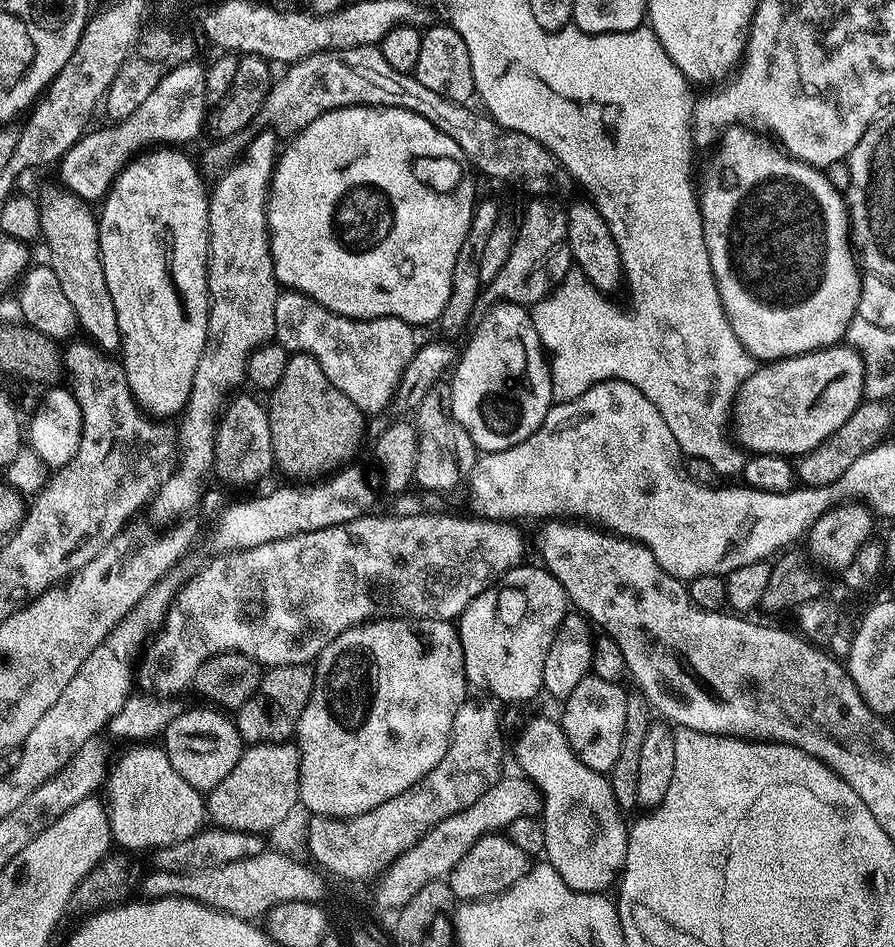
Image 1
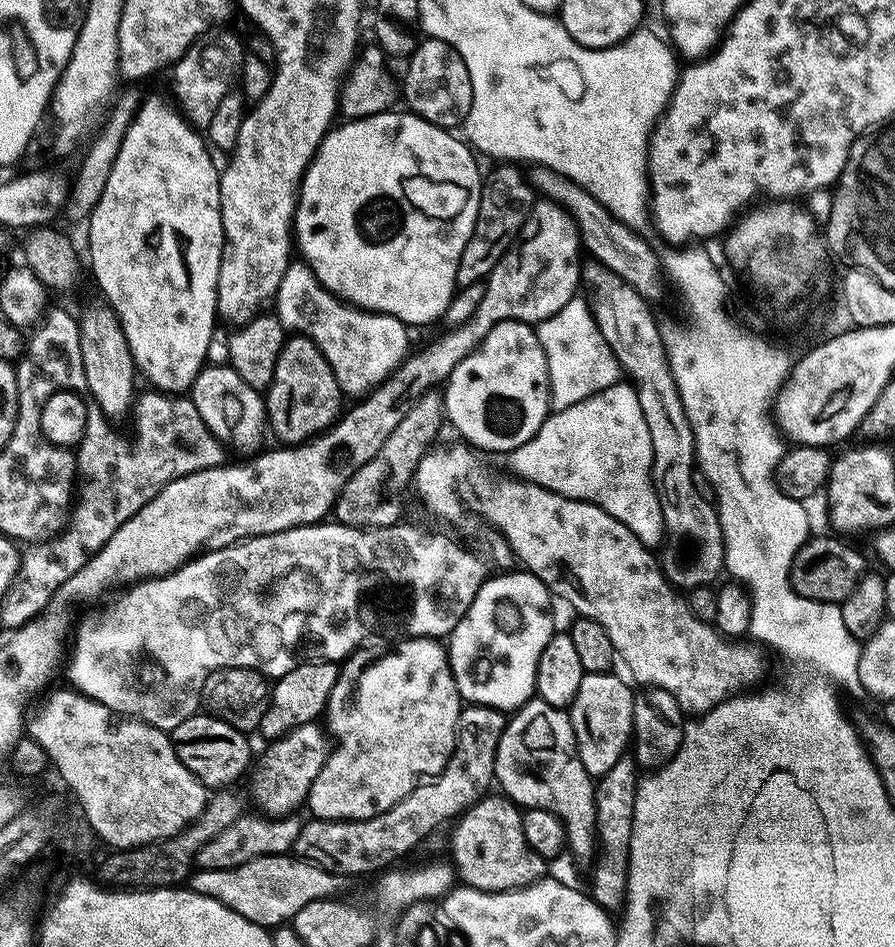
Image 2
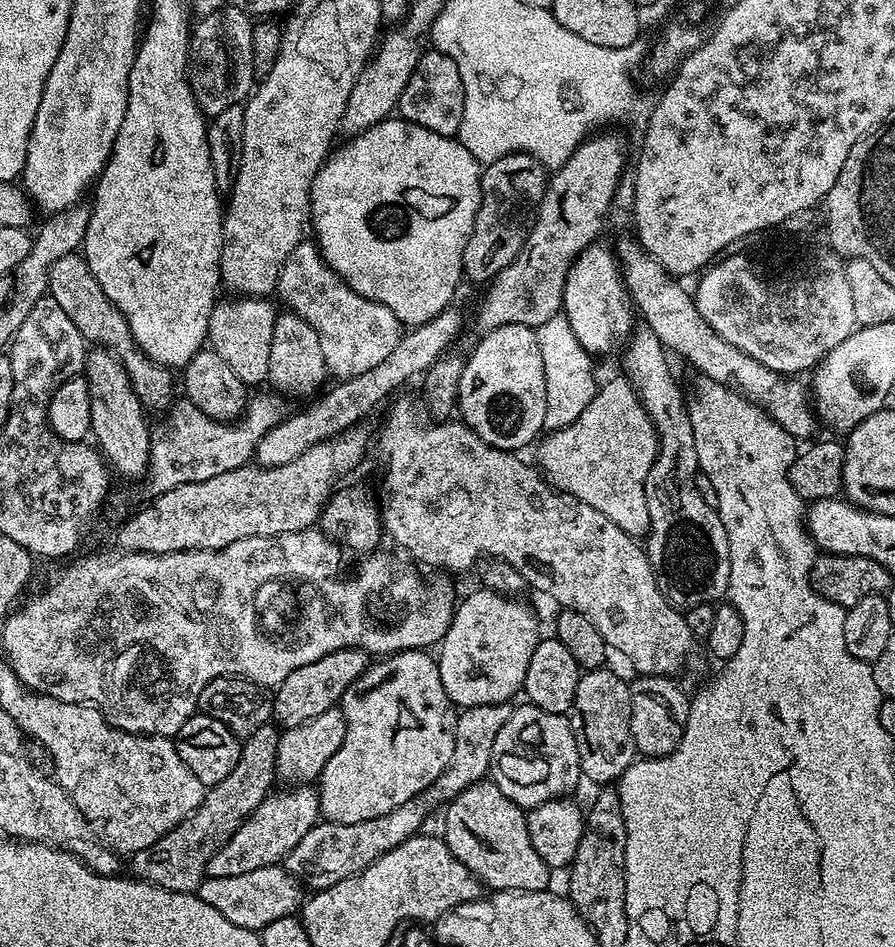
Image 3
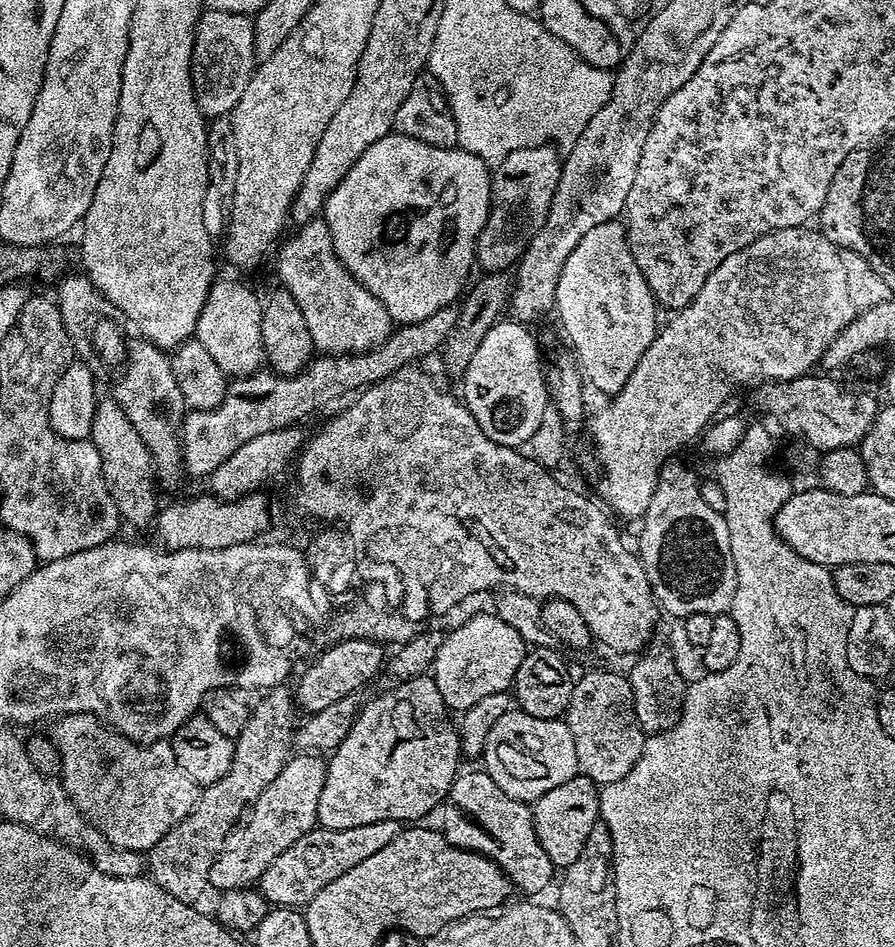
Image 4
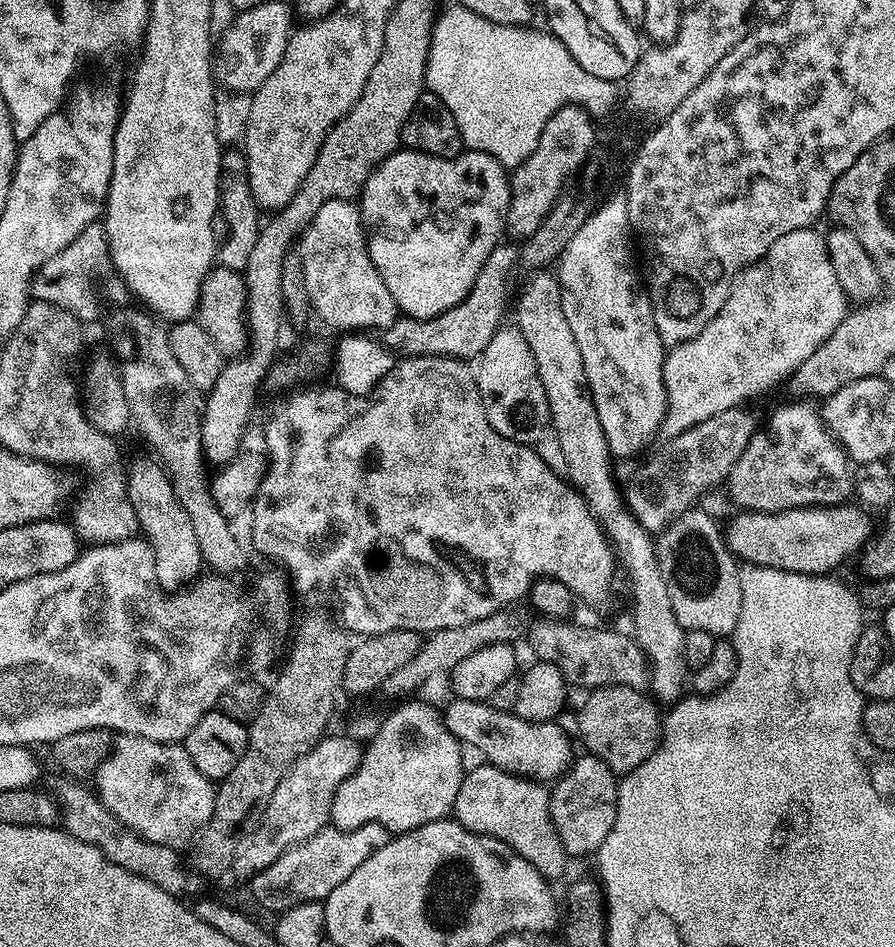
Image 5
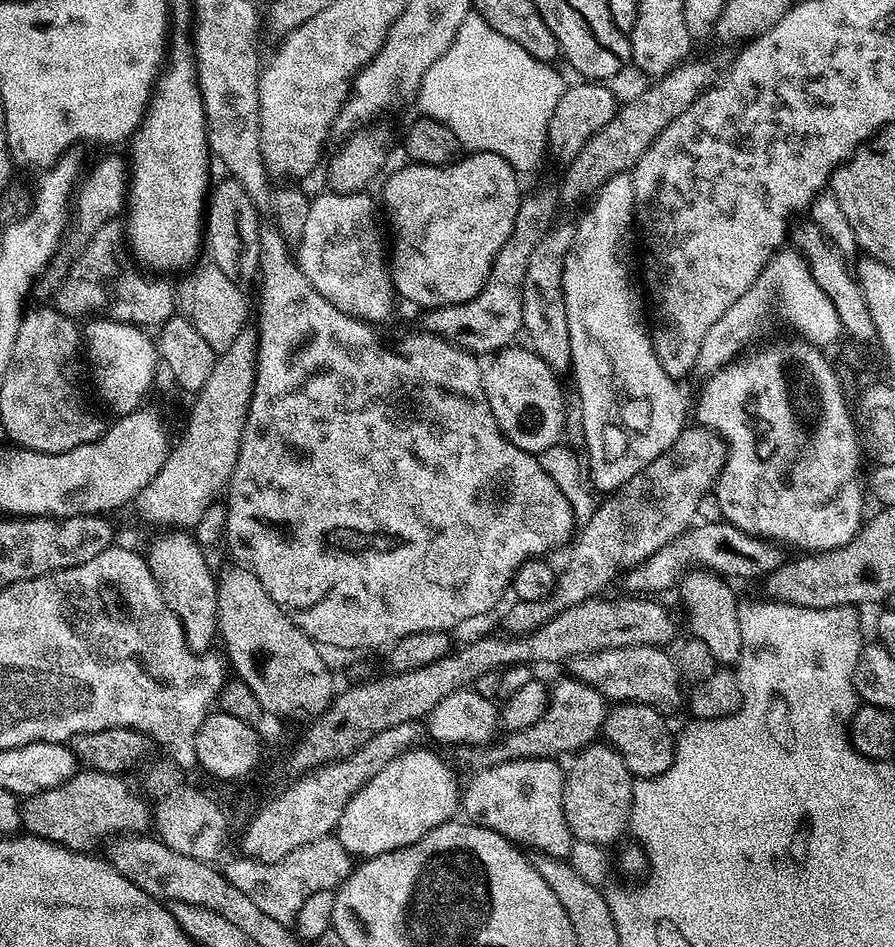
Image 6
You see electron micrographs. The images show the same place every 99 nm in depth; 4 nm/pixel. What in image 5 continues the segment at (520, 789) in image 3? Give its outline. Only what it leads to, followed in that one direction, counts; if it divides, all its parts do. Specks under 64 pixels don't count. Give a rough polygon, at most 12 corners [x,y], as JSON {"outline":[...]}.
{"outline":[[455,697],[444,725],[506,772],[550,782],[574,751],[555,721],[532,723]]}

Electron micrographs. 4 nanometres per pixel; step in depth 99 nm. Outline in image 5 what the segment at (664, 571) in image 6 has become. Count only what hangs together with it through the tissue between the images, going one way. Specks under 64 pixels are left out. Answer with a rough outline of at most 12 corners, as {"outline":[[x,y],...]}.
{"outline":[[852,502],[740,510],[737,561],[831,573],[873,532]]}

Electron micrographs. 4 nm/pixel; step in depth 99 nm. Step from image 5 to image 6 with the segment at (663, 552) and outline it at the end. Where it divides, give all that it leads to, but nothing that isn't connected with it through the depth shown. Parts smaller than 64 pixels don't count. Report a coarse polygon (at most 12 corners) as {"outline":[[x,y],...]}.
{"outline":[[689,570],[678,593],[717,665],[742,654],[740,609],[725,577]]}

